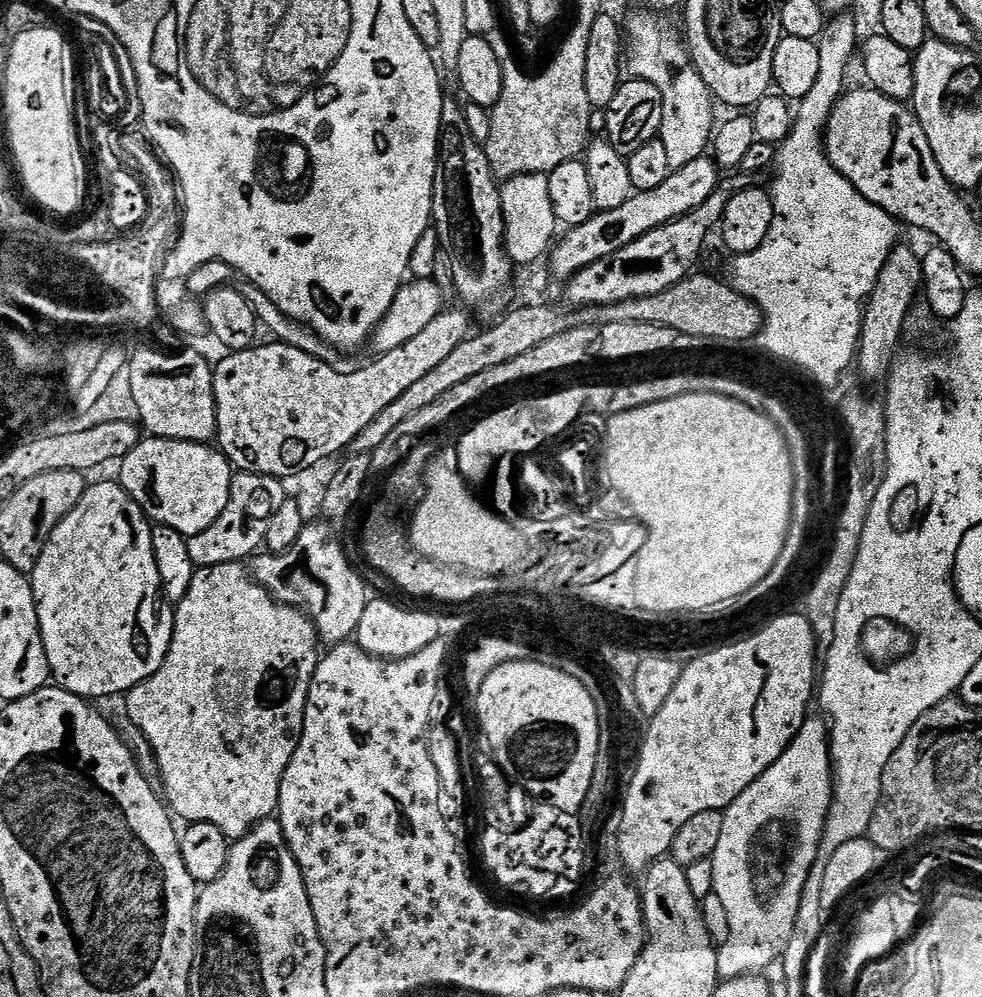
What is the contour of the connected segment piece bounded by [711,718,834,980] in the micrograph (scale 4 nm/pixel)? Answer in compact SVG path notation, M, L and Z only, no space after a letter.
M809 718L805 720L804 725L798 730L798 734L795 738L790 742L790 746L786 746L786 750L782 754L782 758L778 758L778 762L774 762L774 766L770 766L763 774L761 774L755 782L748 787L747 790L744 791L743 796L739 796L739 798L731 804L729 808L723 809L724 821L722 822L722 830L719 835L719 841L717 849L714 850L711 862L714 866L714 895L718 898L722 898L722 907L726 910L726 918L730 918L730 934L728 935L728 940L724 943L724 945L718 951L718 970L720 971L721 977L724 980L733 980L734 978L738 978L739 976L750 976L753 974L763 973L765 970L763 968L768 968L772 963L779 961L781 957L783 957L784 951L786 950L786 946L790 942L790 934L793 933L794 928L794 918L797 917L798 912L798 902L802 898L802 890L806 890L806 878L810 878L810 870L814 866L814 862L818 858L818 854L820 853L820 844L824 841L824 827L826 826L826 822L828 821L828 811L830 810L830 806L832 805L832 789L834 787L834 773L832 771L832 753L830 751L830 728L827 723L823 719L815 720L815 718Z

